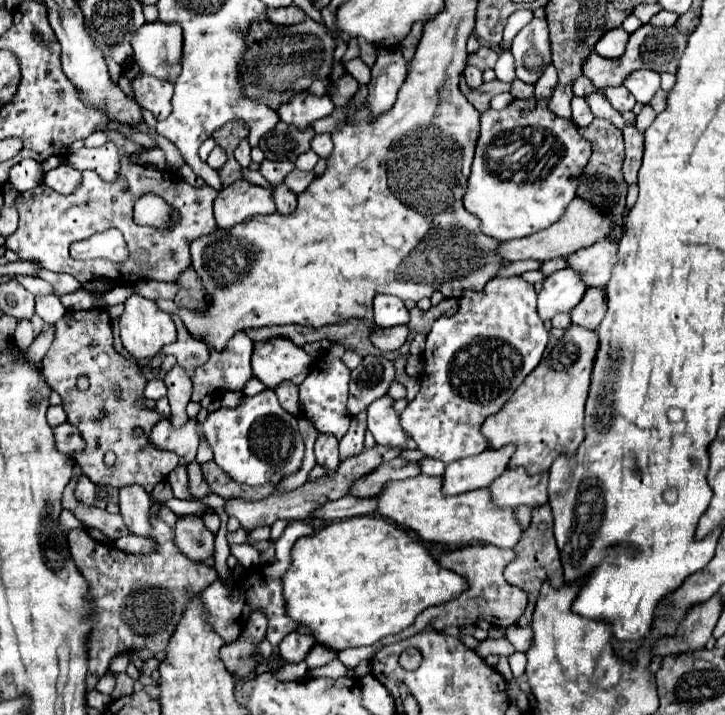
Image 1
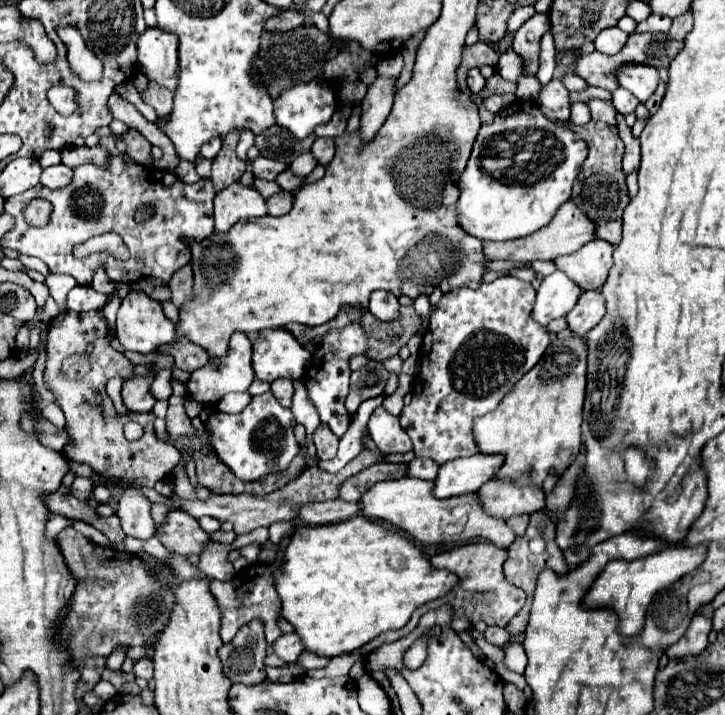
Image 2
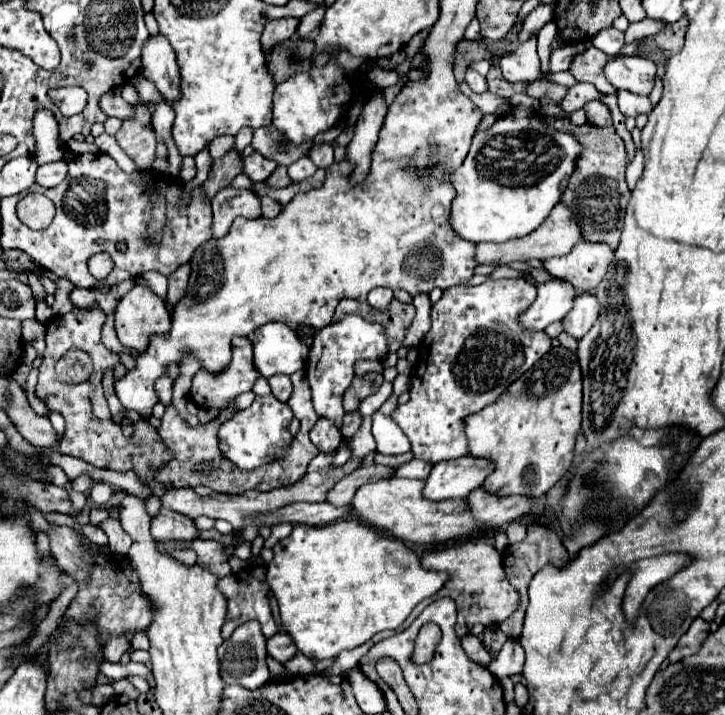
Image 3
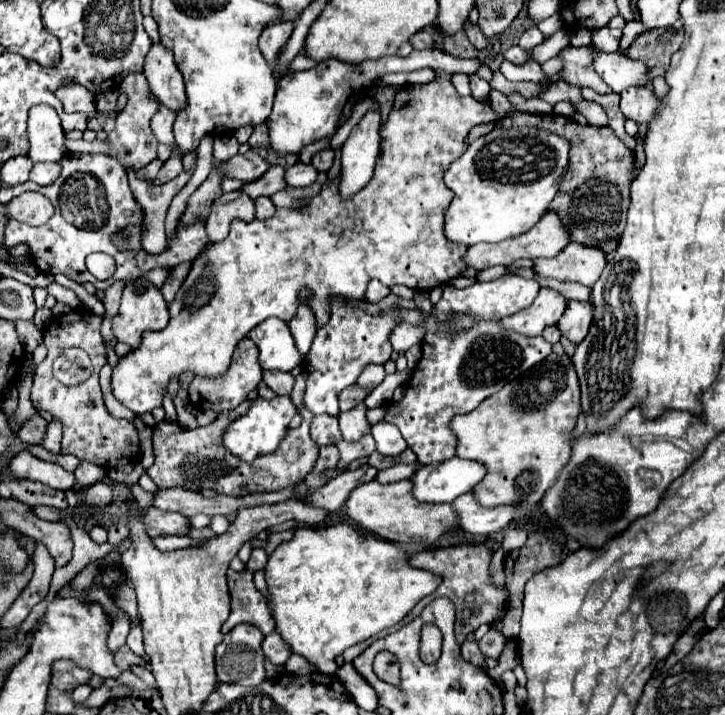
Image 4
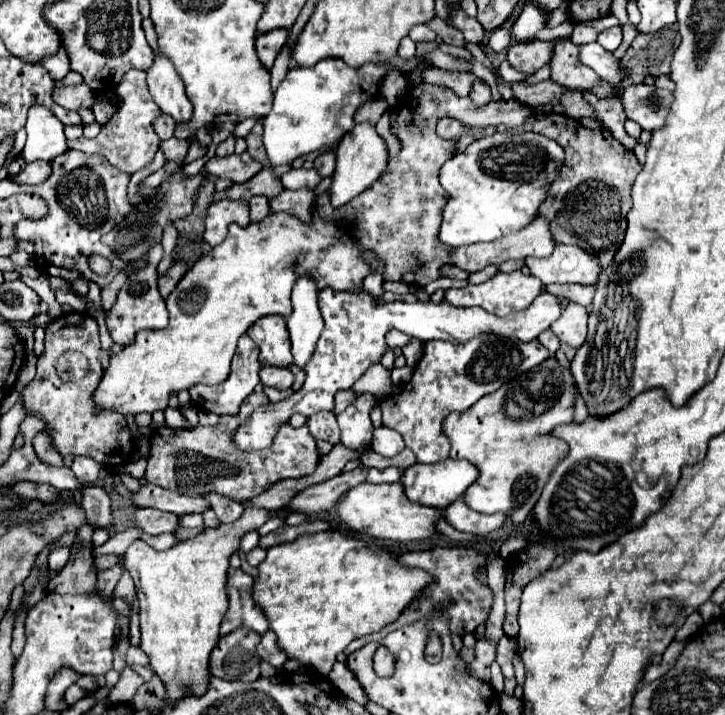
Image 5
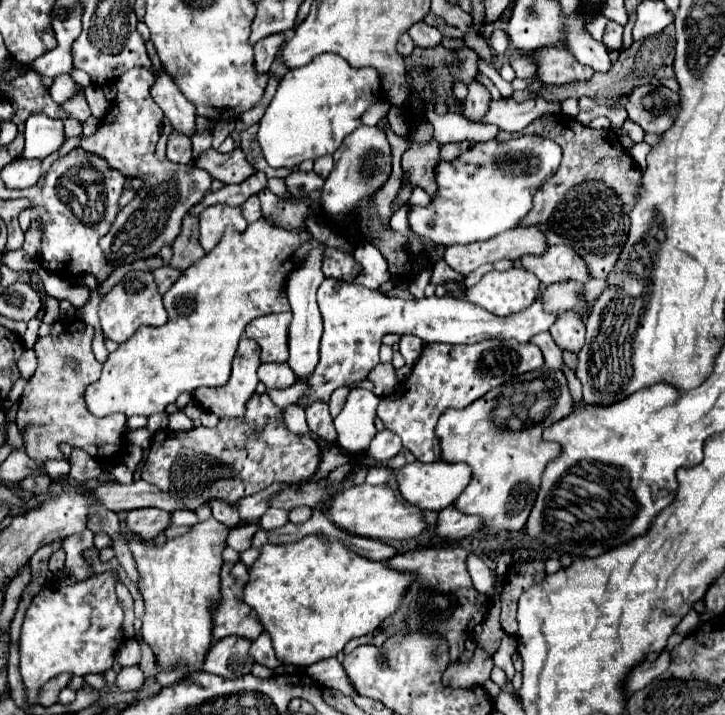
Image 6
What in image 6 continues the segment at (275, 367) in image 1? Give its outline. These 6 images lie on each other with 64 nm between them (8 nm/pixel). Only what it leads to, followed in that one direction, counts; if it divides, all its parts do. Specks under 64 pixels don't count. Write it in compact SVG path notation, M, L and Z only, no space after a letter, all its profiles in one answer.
M290 312L284 314L272 314L252 320L246 326L246 336L256 340L262 354L262 362L286 362L288 360L288 324L292 320Z

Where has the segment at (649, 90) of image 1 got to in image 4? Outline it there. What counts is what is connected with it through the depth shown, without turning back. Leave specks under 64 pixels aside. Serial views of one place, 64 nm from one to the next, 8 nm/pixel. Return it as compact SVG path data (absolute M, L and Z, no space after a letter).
M598 52L594 60L594 68L614 92L622 92L624 88L630 88L630 86L638 88L638 86L650 84L650 78L648 78L650 68L644 62L632 60L620 52L616 54Z

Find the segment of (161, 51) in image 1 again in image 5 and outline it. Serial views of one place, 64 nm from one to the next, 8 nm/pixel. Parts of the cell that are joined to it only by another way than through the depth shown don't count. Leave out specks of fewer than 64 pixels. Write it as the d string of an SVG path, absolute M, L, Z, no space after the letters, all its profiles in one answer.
M156 52L146 76L150 94L160 110L170 114L176 122L188 122L192 116L192 104L184 92L182 78L178 78L178 72L174 72L174 66L170 64L170 58Z

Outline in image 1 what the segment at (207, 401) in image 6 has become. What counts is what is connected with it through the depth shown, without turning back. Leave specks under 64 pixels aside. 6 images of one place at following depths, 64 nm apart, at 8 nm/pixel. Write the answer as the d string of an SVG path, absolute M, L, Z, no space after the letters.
M238 332L222 352L214 352L210 348L208 362L196 368L196 376L192 378L192 402L200 402L206 394L214 394L218 390L240 392L252 378L250 356L252 340L246 336L246 332Z

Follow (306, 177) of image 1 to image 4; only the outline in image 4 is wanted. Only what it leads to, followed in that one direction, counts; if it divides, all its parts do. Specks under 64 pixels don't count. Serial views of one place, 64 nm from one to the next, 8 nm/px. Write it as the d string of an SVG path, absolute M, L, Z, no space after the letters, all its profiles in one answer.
M272 166L260 180L246 184L242 190L250 196L250 198L258 198L258 196L272 196L278 190L286 188L286 180L284 180L284 168L282 166Z

